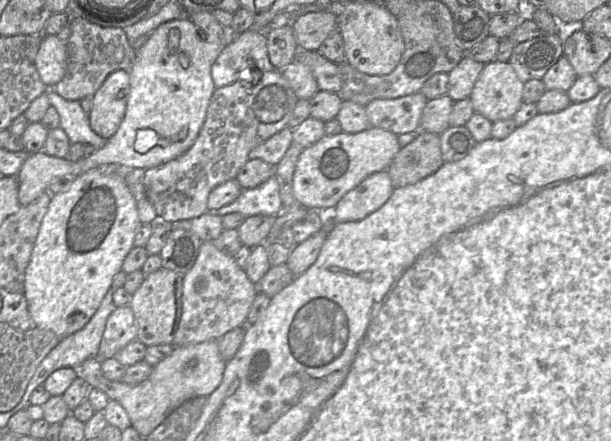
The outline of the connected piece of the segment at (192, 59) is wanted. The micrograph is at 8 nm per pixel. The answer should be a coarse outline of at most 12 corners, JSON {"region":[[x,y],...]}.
{"region":[[159,25],[128,71],[116,133],[78,161],[31,154],[19,203],[116,164],[146,170],[196,140],[211,67],[239,34]]}

